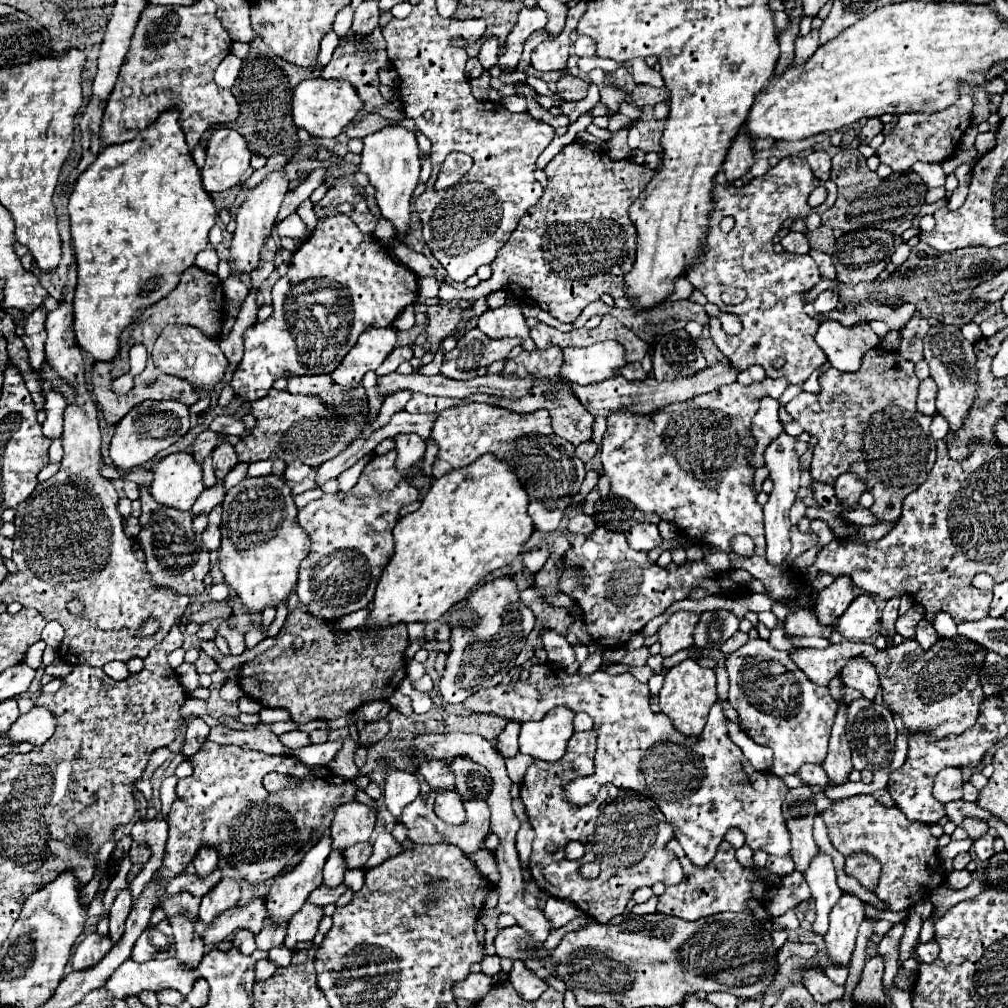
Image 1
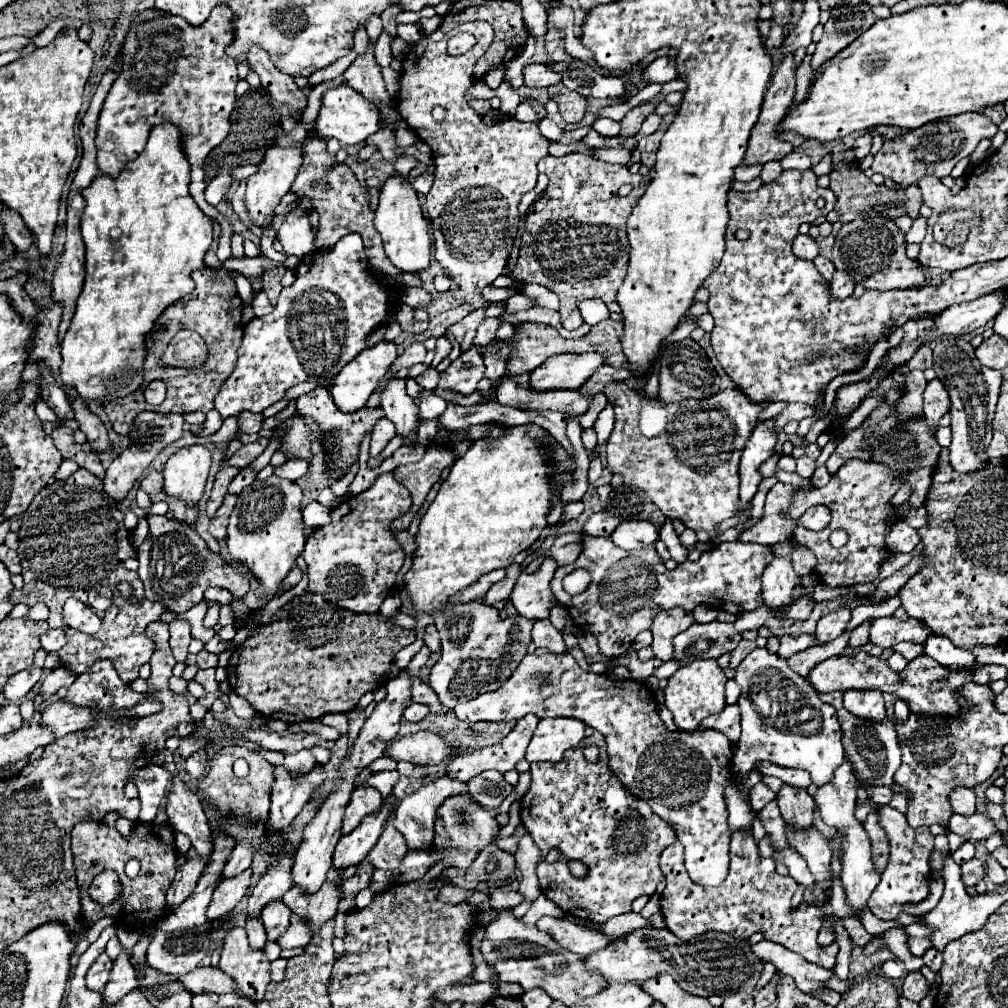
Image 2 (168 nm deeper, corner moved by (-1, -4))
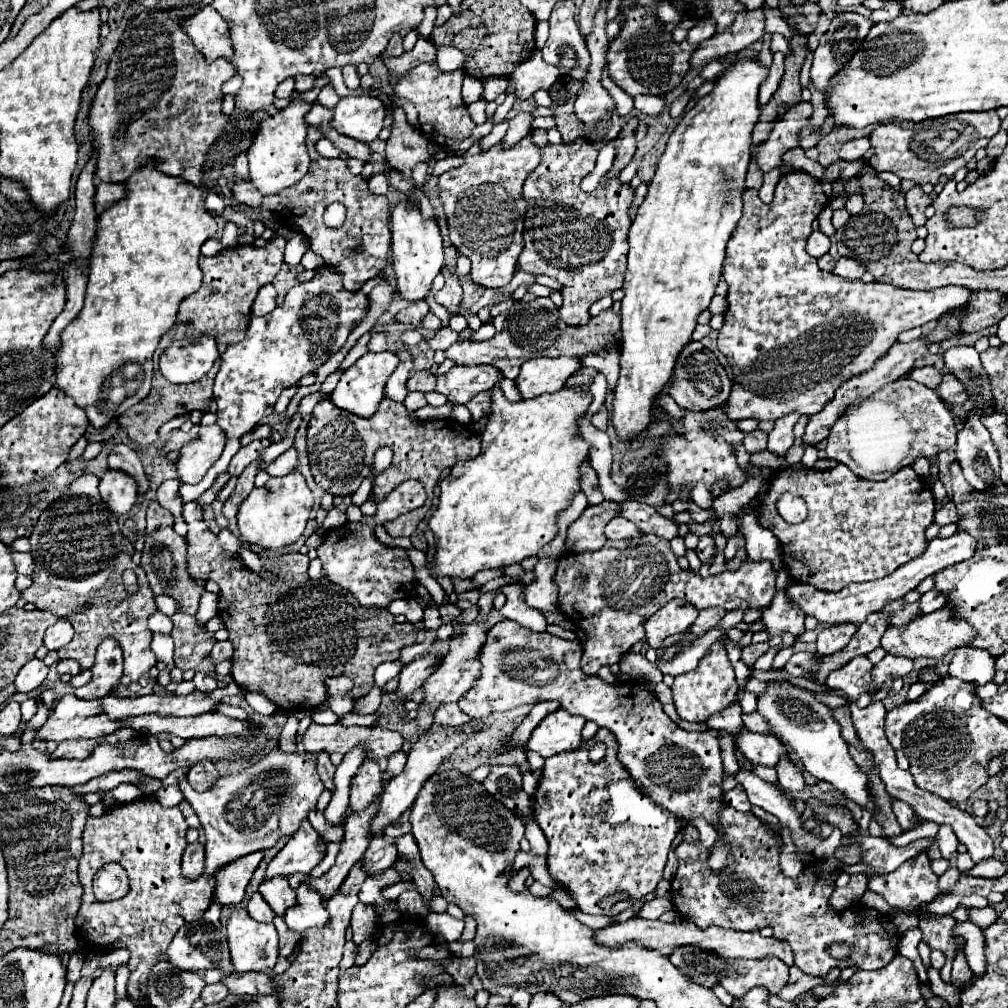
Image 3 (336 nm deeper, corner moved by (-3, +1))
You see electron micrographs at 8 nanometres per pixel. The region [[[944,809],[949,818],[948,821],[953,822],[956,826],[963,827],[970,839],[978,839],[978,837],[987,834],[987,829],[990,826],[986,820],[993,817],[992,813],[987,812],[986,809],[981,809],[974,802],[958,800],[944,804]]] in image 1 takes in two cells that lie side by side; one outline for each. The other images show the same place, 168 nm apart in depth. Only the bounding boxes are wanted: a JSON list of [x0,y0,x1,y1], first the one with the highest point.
[[944,800,993,826],[960,816,990,840]]

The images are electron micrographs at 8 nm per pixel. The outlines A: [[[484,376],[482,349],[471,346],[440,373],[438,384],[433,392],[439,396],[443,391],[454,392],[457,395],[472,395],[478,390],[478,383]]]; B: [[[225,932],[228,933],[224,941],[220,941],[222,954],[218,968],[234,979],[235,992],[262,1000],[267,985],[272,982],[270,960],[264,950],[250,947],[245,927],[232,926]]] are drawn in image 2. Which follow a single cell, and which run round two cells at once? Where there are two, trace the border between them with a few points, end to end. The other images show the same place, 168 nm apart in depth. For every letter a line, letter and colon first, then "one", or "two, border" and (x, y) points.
A: one
B: one

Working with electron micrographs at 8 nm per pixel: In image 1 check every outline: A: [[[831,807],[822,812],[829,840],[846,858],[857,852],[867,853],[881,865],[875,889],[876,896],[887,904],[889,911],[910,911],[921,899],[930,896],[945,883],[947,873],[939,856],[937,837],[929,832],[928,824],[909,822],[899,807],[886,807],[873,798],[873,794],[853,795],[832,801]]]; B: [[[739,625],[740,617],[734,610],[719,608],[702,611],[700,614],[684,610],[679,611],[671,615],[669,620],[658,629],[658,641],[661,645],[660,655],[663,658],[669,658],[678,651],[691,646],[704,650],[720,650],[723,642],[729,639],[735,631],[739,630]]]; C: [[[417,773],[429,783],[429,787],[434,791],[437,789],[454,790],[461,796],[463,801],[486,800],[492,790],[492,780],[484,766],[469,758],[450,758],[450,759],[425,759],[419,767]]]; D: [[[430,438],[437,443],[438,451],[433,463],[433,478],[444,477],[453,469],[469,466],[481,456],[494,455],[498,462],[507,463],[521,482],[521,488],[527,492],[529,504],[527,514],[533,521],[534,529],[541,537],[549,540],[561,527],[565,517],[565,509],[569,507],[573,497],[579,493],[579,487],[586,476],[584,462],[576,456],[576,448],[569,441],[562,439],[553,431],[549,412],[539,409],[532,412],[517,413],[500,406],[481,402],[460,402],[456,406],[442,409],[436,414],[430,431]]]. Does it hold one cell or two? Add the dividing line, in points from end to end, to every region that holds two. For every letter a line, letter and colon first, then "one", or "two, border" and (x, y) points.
A: one
B: two, border (700, 614), (692, 633), (694, 645)
C: two, border (441, 761), (447, 765), (447, 768), (454, 776), (453, 788)
D: one

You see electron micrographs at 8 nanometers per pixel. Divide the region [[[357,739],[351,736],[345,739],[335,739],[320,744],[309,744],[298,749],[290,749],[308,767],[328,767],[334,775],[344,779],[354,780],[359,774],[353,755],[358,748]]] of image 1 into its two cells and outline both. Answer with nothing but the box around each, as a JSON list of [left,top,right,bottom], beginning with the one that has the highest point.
[[328,736,359,780],[290,739,344,767]]

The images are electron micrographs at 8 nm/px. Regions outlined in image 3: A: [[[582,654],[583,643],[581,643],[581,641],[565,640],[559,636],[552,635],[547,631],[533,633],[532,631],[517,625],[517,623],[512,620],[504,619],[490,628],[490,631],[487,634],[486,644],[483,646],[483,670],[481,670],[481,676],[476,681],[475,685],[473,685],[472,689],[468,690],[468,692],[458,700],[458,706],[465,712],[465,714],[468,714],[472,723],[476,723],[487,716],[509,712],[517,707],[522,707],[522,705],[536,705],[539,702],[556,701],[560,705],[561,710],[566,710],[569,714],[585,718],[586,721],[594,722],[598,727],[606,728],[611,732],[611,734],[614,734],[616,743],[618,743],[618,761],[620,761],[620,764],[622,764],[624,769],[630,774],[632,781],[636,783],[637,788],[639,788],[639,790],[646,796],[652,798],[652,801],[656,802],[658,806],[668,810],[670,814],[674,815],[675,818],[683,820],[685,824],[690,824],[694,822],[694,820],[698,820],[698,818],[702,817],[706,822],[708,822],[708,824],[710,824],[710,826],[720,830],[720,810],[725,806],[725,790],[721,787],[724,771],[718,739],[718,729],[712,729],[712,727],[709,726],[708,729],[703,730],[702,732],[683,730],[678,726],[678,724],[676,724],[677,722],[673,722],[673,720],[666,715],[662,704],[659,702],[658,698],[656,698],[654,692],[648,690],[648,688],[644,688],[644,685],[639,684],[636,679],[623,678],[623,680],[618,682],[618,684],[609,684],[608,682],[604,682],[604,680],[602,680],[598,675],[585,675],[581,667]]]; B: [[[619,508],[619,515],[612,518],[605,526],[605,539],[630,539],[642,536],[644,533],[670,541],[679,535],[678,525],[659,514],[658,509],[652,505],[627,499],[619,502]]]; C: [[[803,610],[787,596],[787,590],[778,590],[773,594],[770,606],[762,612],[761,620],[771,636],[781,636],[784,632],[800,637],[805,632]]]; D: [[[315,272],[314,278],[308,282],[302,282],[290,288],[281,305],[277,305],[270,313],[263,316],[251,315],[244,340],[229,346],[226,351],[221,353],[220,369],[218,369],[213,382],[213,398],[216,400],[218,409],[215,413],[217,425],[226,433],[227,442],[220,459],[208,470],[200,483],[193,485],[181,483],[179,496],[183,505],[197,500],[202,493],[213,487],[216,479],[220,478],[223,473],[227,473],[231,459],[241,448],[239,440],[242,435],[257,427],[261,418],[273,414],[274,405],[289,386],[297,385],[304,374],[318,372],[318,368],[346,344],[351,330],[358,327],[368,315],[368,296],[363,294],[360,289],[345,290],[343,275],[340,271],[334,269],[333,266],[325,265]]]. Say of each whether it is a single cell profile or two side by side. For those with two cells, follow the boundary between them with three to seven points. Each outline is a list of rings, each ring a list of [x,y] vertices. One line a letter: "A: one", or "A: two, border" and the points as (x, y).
A: one
B: two, border (619, 515), (630, 520), (642, 532)
C: one
D: one

